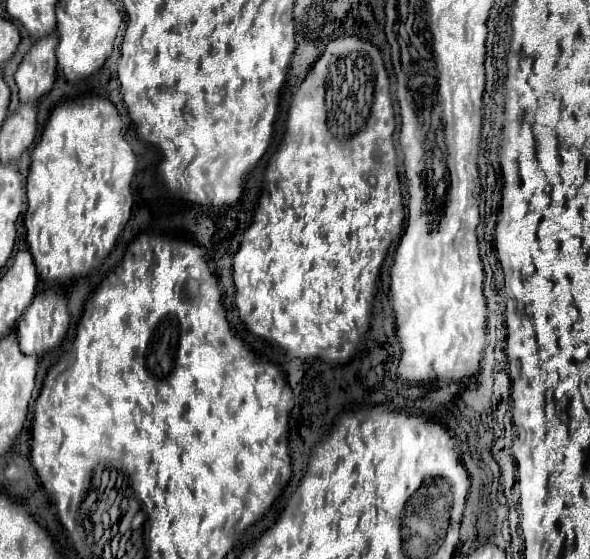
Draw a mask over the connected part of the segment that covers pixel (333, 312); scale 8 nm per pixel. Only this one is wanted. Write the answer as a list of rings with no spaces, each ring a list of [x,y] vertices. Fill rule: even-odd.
[[[355,36],[331,40],[293,96],[285,138],[271,156],[253,224],[233,258],[239,318],[251,334],[283,348],[295,360],[325,358],[345,364],[369,328],[379,270],[391,242],[401,238],[405,220],[393,132],[389,76],[379,50]],[[375,148],[381,150],[381,160],[375,160]]]

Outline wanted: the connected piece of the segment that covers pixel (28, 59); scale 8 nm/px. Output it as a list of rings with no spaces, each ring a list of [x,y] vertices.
[[[45,36],[39,38],[25,54],[19,70],[15,72],[21,102],[39,102],[47,92],[51,92],[57,78],[55,46],[57,36]]]

